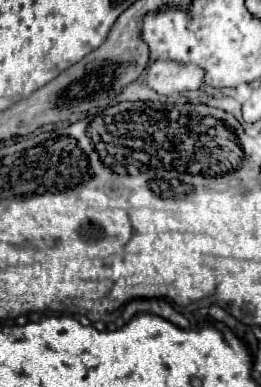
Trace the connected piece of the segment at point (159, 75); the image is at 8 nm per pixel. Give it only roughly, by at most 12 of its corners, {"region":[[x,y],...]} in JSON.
{"region":[[155,61],[147,85],[159,95],[203,85],[201,67]]}

